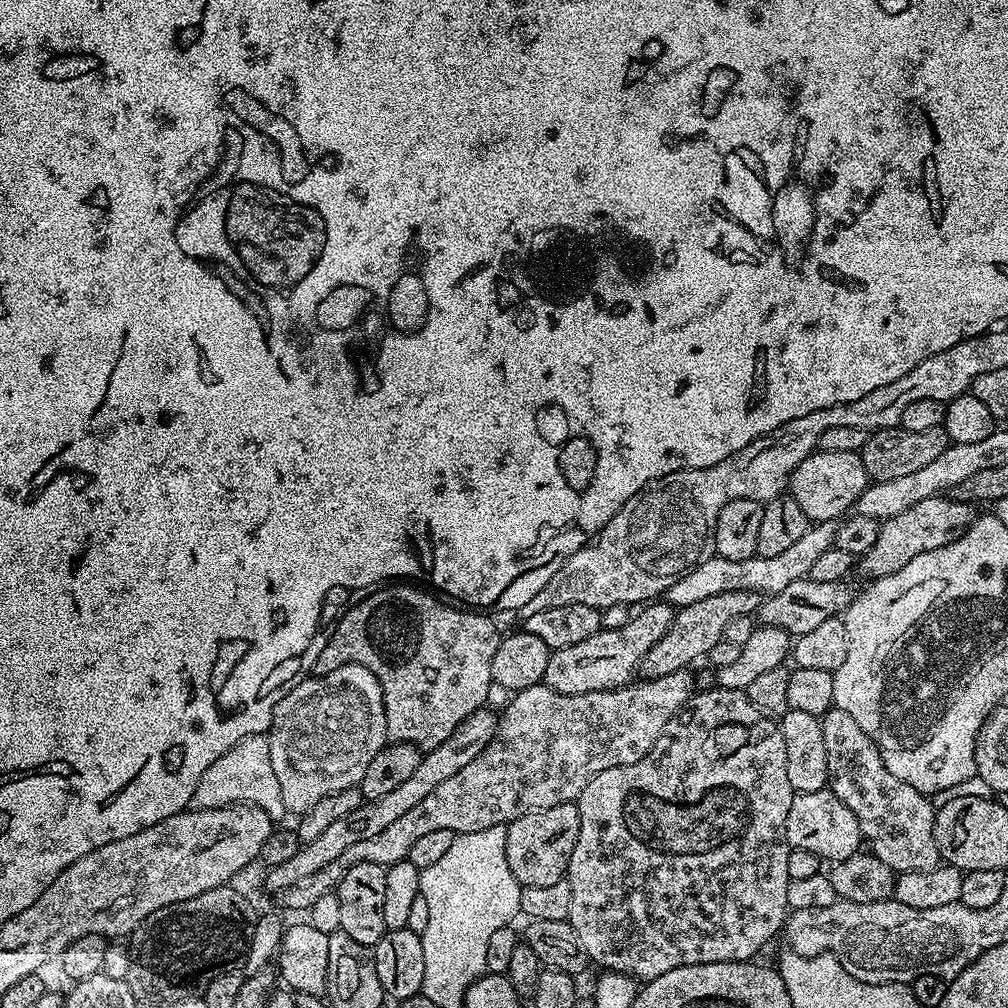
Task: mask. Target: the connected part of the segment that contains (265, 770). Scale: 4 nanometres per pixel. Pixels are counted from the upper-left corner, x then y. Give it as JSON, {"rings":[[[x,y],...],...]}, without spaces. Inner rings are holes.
{"rings":[[[250,735],[236,743],[213,765],[203,771],[194,794],[191,795],[189,809],[216,809],[231,804],[252,804],[261,808],[274,822],[286,816],[287,808],[281,800],[278,778],[271,765],[270,746],[265,735]]]}

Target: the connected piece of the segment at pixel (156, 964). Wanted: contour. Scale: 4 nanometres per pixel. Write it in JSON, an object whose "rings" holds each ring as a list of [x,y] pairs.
{"rings":[[[236,886],[211,888],[189,900],[167,904],[164,908],[154,910],[154,914],[150,914],[131,933],[127,982],[138,1002],[149,1000],[149,1005],[155,1006],[158,1002],[174,1002],[178,998],[199,996],[206,986],[210,986],[210,982],[214,982],[214,978],[218,978],[218,974],[235,965],[232,964],[235,960],[236,963],[243,961],[248,951],[248,940],[254,934],[258,911],[238,889],[232,887]]]}

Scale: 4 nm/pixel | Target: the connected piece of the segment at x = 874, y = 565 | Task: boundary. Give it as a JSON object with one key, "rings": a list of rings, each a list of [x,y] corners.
{"rings":[[[948,494],[922,498],[922,502],[910,506],[910,510],[902,510],[902,514],[881,523],[874,546],[870,546],[870,550],[866,550],[866,554],[859,557],[858,572],[860,568],[862,575],[868,576],[869,581],[874,581],[886,574],[902,570],[902,566],[914,562],[918,554],[950,546],[950,542],[962,538],[973,520],[977,519],[978,512],[975,510],[977,509],[971,503],[958,501]]]}

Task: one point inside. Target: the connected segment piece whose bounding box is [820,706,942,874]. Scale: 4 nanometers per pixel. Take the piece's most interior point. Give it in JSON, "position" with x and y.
{"position":[896,822]}

